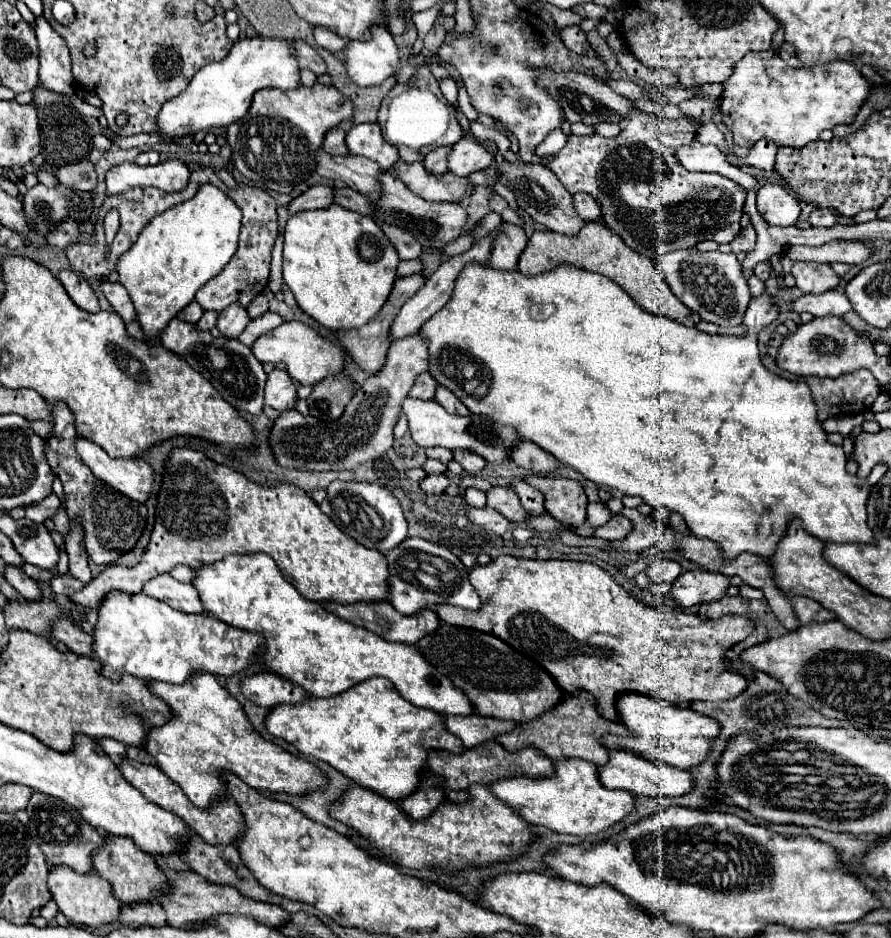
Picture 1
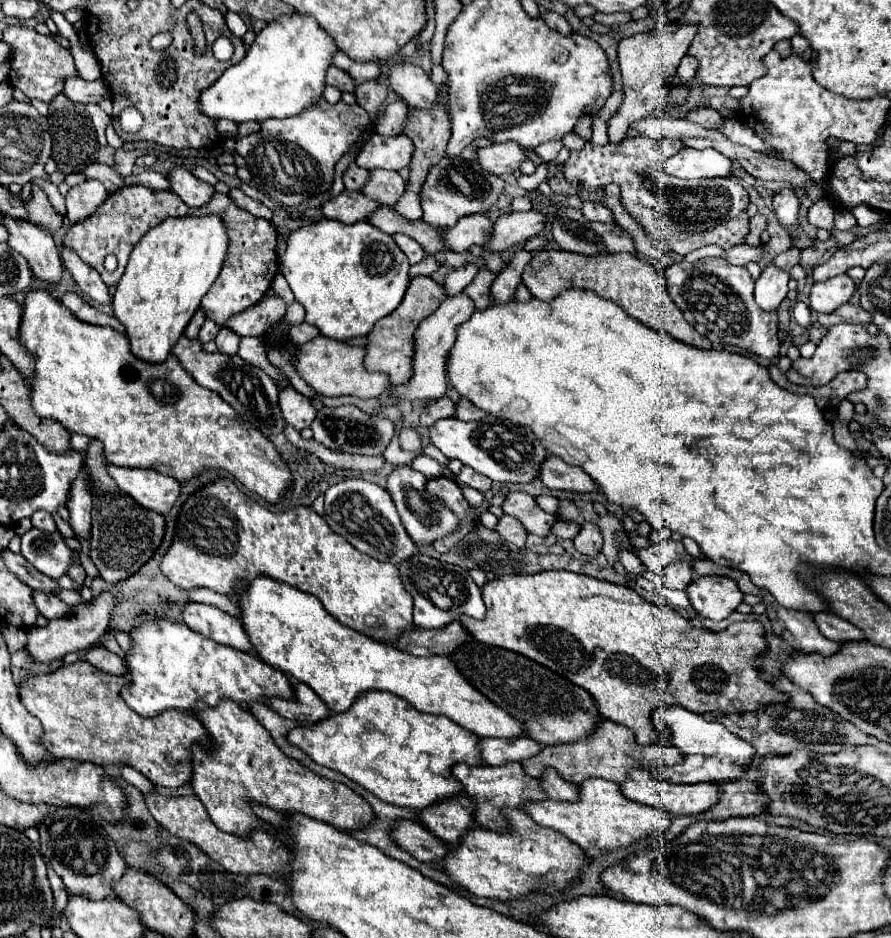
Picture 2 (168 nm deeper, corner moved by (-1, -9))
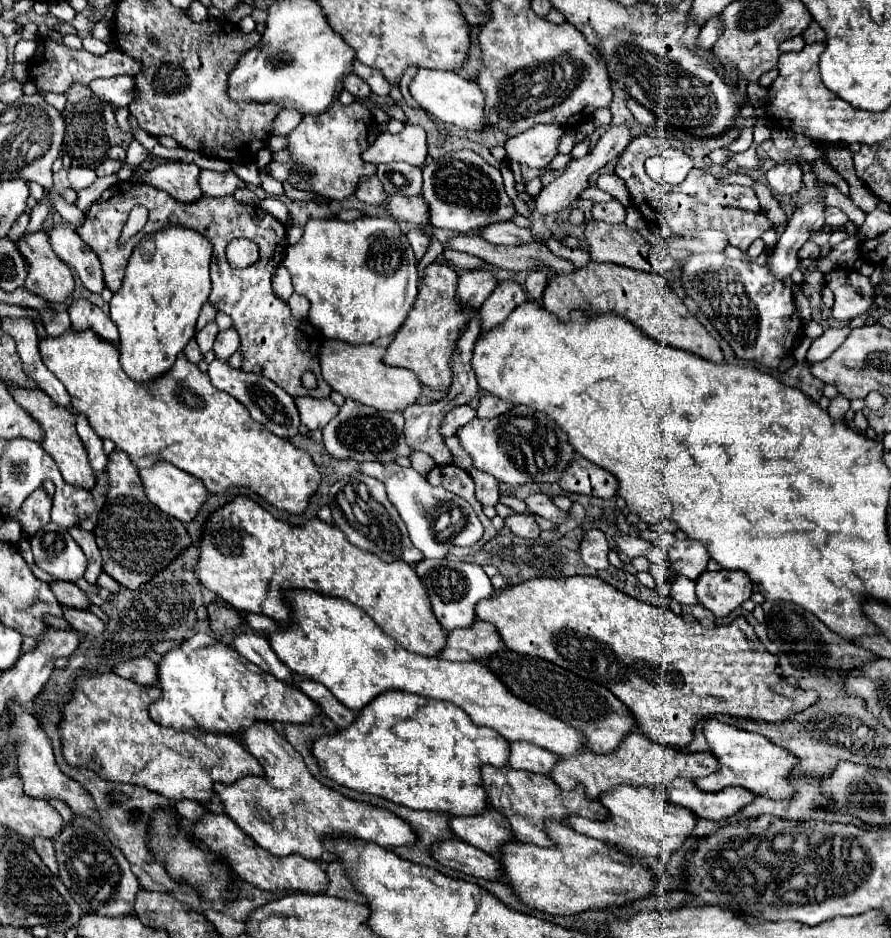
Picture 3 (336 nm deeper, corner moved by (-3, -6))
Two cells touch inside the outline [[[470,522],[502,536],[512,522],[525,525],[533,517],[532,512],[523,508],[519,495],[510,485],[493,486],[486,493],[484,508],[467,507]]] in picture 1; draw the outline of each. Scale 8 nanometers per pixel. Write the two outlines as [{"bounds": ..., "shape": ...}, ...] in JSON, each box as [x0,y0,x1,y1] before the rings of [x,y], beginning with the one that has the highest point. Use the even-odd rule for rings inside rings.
[{"bounds":[486,485,533,525],"shape":[[[510,485],[493,486],[486,493],[486,505],[520,525],[525,525],[526,520],[533,517],[532,512],[523,508],[519,495],[510,488]]]},{"bounds":[466,505,512,536],"shape":[[[487,505],[484,508],[467,507],[466,514],[470,522],[478,524],[478,526],[484,527],[499,536],[505,534],[512,524],[503,514],[496,512]]]}]

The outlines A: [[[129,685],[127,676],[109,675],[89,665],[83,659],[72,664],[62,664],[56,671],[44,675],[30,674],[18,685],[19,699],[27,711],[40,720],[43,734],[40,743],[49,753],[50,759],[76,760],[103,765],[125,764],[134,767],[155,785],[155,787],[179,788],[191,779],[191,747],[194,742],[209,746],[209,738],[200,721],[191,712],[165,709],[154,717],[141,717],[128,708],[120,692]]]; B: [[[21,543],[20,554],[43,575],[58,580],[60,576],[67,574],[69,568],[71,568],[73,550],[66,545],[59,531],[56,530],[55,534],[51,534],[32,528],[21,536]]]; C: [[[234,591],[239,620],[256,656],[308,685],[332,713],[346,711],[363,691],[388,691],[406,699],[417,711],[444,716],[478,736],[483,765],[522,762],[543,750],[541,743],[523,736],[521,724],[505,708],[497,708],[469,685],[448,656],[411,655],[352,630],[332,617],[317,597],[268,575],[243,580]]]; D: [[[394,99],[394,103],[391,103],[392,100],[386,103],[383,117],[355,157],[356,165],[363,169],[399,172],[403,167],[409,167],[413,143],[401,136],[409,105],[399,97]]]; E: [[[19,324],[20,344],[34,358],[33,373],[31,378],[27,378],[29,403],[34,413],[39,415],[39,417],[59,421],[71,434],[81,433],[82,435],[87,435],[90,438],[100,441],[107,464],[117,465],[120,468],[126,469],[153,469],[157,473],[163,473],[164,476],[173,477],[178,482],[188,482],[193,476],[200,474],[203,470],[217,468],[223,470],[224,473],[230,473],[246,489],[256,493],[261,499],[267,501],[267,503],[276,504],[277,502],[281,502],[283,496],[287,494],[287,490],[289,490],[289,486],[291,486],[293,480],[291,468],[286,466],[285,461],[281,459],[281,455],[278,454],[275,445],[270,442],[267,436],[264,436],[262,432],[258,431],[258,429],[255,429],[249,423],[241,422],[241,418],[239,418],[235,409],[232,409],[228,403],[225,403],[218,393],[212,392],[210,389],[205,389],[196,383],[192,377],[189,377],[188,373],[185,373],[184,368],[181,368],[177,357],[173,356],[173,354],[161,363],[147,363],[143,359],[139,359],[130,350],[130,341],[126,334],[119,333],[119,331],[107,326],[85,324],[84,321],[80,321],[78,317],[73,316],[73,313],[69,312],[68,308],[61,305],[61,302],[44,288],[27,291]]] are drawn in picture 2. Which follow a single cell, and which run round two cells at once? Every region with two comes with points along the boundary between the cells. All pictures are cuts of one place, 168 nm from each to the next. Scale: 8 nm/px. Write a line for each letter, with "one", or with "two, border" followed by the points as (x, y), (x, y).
A: one
B: one
C: two, border (522, 736), (507, 738), (481, 736), (479, 738)
D: two, border (373, 132), (389, 135), (400, 134)
E: one

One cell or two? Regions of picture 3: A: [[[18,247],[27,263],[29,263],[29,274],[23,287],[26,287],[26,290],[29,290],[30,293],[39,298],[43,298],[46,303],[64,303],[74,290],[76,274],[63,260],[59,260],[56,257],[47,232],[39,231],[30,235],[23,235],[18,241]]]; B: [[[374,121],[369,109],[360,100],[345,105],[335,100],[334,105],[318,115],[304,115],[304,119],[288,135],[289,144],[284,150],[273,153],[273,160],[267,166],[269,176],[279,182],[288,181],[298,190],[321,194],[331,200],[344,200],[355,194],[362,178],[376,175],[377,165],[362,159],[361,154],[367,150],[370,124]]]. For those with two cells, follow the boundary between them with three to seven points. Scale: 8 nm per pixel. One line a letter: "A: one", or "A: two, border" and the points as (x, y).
A: one
B: one

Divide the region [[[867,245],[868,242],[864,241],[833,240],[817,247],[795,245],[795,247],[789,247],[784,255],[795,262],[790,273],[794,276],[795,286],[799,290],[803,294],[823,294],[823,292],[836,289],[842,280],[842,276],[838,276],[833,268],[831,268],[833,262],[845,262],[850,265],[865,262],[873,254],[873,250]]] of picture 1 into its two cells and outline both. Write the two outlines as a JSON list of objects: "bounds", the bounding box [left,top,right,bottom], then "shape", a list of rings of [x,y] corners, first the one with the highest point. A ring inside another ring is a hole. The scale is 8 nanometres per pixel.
[{"bounds":[785,240,873,265],"shape":[[[833,240],[822,246],[795,245],[789,247],[785,256],[793,261],[833,265],[833,262],[850,265],[861,264],[873,254],[868,242],[856,240]]]},{"bounds":[790,262,842,294],"shape":[[[794,262],[790,273],[794,276],[795,286],[803,294],[823,294],[823,292],[836,289],[841,283],[842,276],[838,276],[831,265]]]}]

